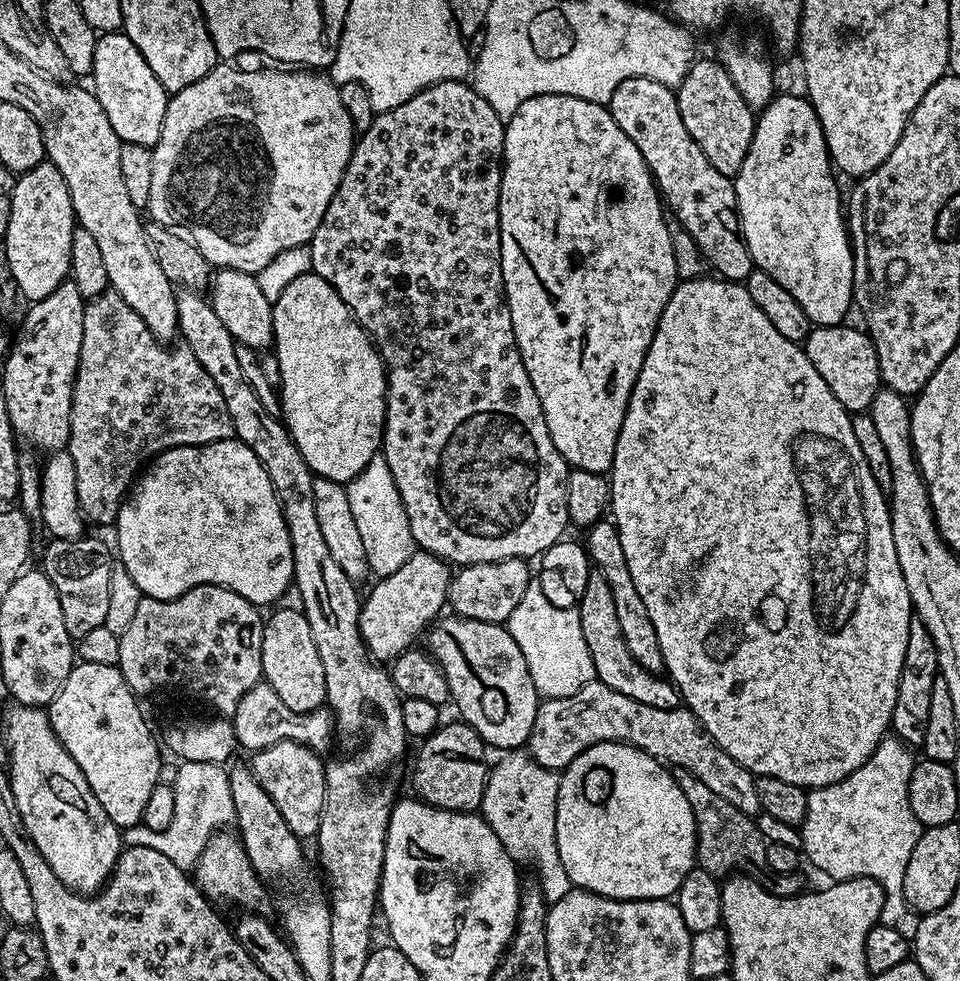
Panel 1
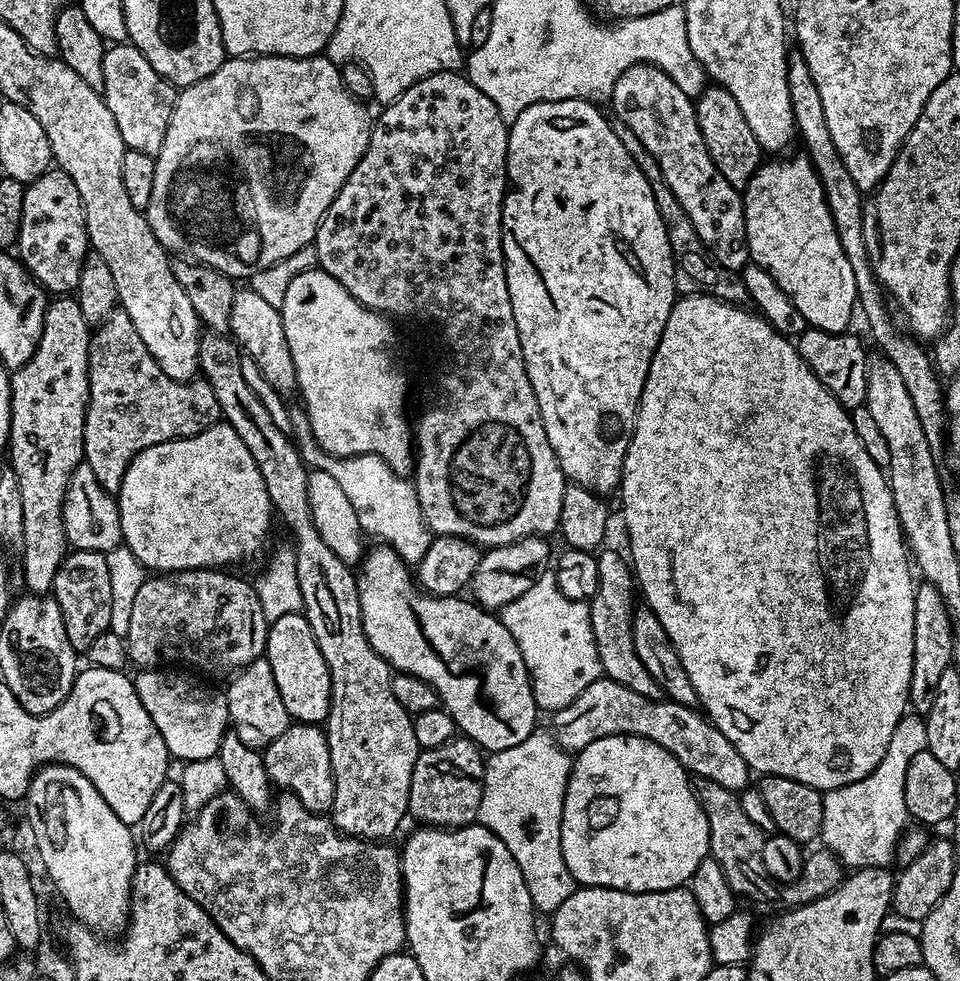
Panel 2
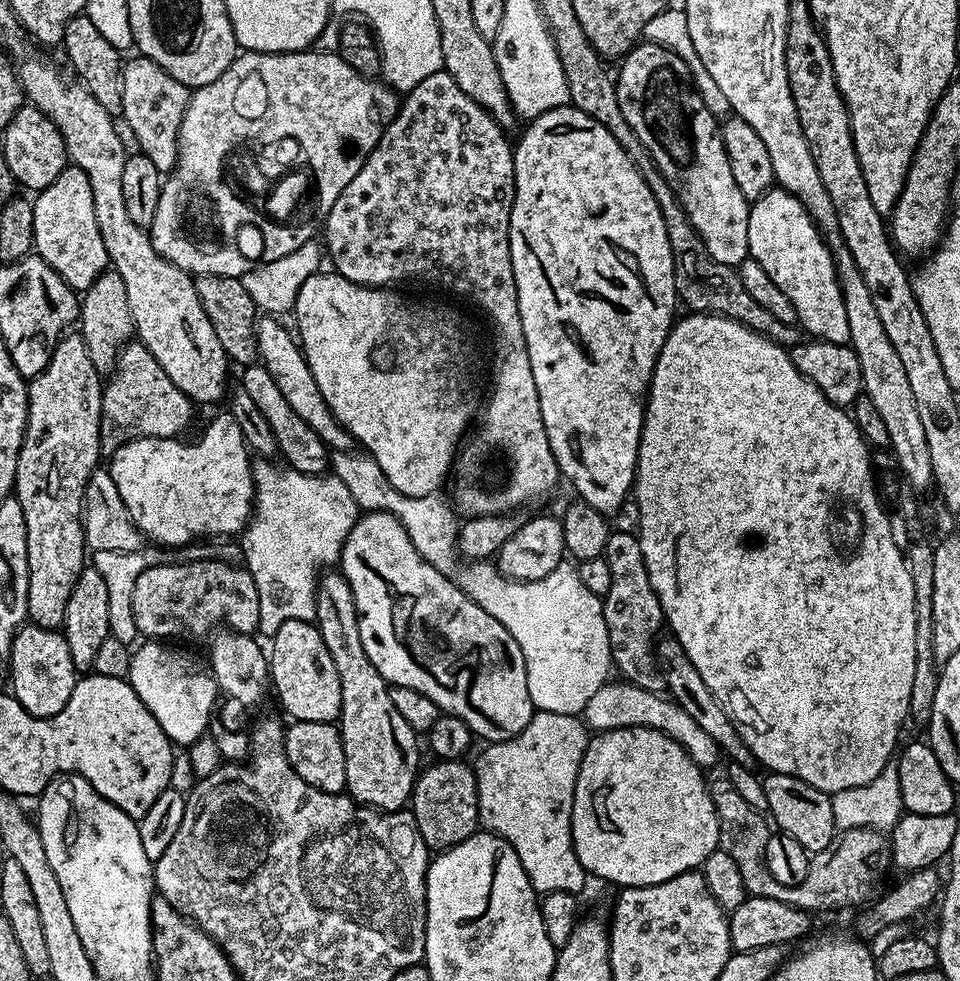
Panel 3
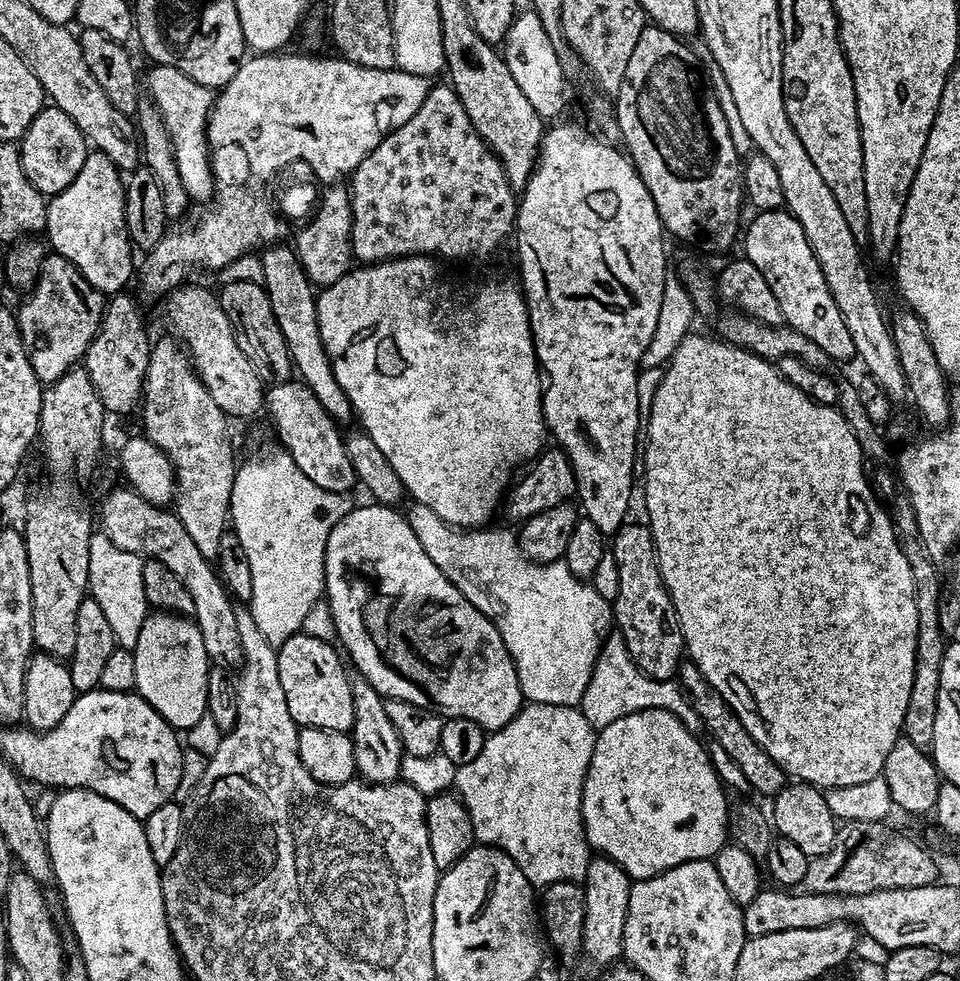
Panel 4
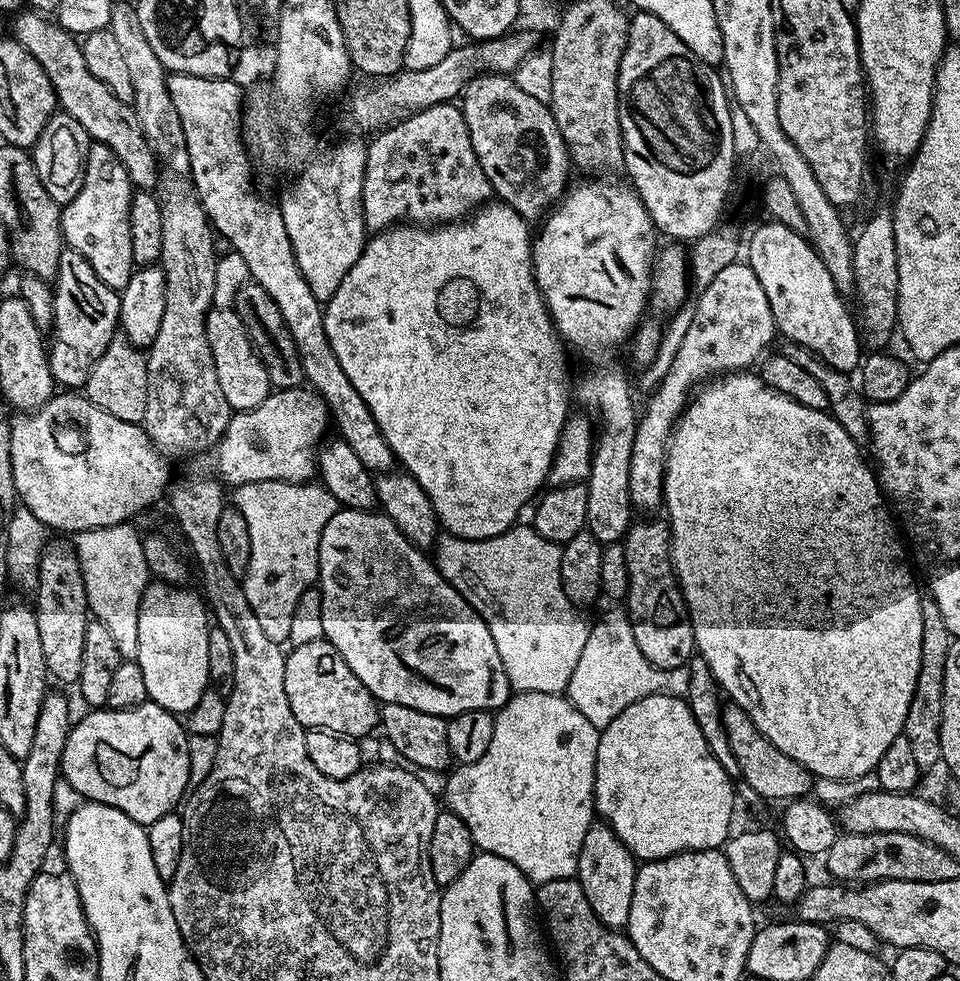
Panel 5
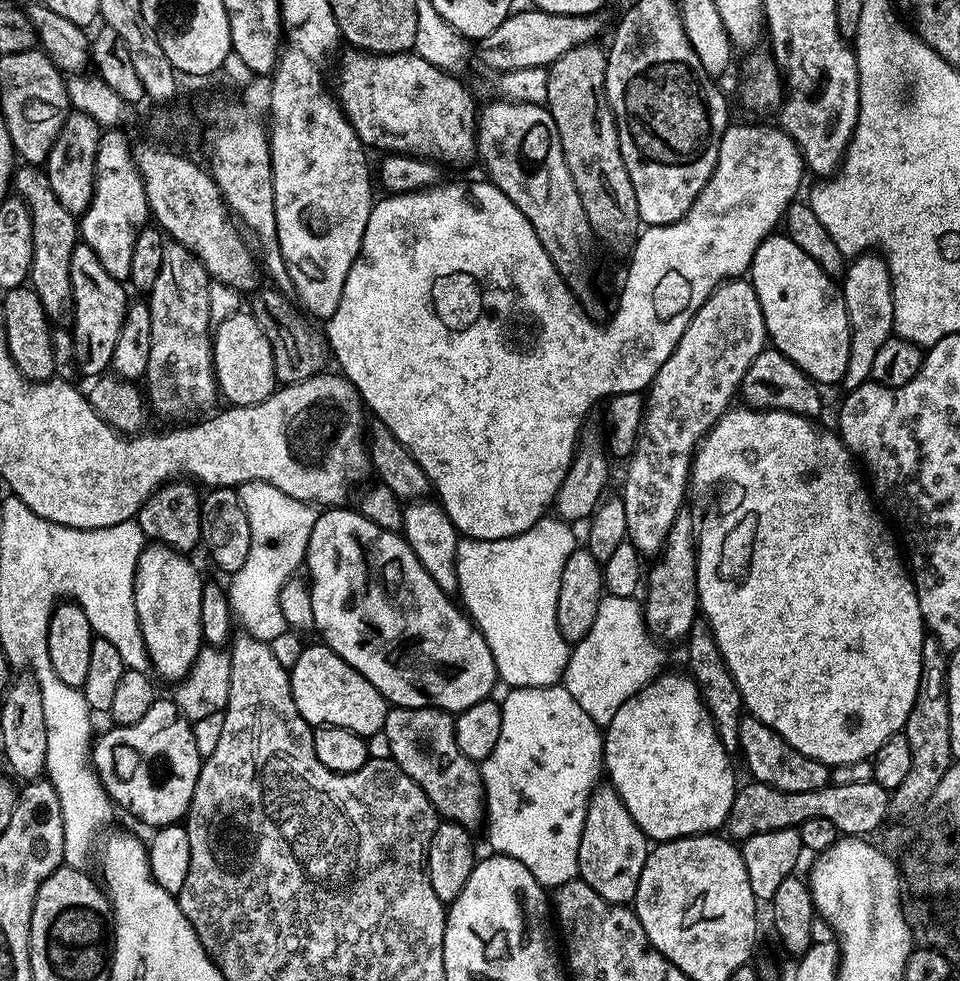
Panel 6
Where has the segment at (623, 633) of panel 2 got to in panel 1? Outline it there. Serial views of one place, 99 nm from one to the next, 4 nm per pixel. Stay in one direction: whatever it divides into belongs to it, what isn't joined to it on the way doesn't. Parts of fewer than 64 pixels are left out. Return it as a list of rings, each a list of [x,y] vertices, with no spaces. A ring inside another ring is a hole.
[[[589,571],[586,590],[580,599],[578,611],[582,622],[582,638],[586,638],[586,646],[594,662],[596,679],[600,683],[610,686],[610,690],[618,690],[618,694],[626,694],[626,698],[634,698],[634,702],[658,706],[658,710],[681,707],[682,701],[675,684],[661,678],[655,672],[647,672],[645,668],[638,666],[638,662],[634,662],[634,654],[630,654],[626,638],[622,638],[618,614],[614,611],[614,594],[600,572]]]

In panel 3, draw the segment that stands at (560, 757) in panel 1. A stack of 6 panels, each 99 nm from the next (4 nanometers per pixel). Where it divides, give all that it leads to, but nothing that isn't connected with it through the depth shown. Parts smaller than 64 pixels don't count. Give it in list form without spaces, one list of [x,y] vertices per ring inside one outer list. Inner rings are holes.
[[[619,683],[603,684],[598,694],[594,694],[594,698],[590,698],[590,702],[584,707],[582,719],[593,733],[634,726],[653,728],[674,738],[674,742],[681,744],[702,770],[709,770],[722,760],[722,753],[714,738],[710,738],[710,734],[706,734],[706,730],[702,730],[702,726],[698,726],[698,722],[694,722],[694,718],[690,718],[690,714],[686,714],[686,710],[682,710],[682,706],[678,706],[675,700],[659,692],[642,690],[637,684]]]

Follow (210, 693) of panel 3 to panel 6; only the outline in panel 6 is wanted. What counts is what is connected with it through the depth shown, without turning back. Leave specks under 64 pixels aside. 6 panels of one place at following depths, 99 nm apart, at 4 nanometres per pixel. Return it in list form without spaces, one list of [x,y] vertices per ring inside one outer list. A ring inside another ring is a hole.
[[[149,543],[140,549],[132,581],[134,606],[151,671],[171,682],[180,682],[189,675],[202,649],[200,615],[205,581],[200,580],[199,570],[188,559],[185,553],[175,552],[165,544]]]

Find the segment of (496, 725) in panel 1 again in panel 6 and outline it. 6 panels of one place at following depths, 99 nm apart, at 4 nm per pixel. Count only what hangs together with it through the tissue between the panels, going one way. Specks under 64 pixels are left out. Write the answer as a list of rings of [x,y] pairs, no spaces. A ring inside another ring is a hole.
[[[348,506],[329,507],[321,511],[314,522],[314,530],[310,534],[308,543],[306,572],[310,577],[312,601],[314,602],[314,628],[315,631],[320,631],[319,639],[328,647],[333,648],[347,664],[354,666],[358,674],[365,676],[383,694],[389,705],[397,708],[441,708],[442,711],[449,714],[459,714],[470,706],[474,706],[474,702],[482,702],[493,695],[492,687],[497,687],[498,677],[494,666],[494,654],[490,654],[490,646],[486,646],[486,638],[465,615],[461,605],[449,593],[443,592],[438,582],[430,578],[430,574],[426,574],[422,562],[418,562],[414,550],[410,550],[403,535],[379,528],[374,522],[366,519],[359,510],[351,512]]]

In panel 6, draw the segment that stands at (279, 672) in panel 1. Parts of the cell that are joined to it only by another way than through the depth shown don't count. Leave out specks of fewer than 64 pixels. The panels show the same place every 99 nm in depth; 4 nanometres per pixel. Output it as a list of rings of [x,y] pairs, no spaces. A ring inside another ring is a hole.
[[[323,642],[315,643],[309,648],[308,645],[301,647],[298,662],[294,662],[294,666],[290,670],[294,706],[298,706],[298,714],[302,714],[304,721],[310,725],[350,730],[365,738],[372,738],[375,732],[376,735],[383,733],[386,714],[390,707],[383,694],[365,676],[358,674],[358,670],[354,670],[354,666],[347,664],[333,648]]]

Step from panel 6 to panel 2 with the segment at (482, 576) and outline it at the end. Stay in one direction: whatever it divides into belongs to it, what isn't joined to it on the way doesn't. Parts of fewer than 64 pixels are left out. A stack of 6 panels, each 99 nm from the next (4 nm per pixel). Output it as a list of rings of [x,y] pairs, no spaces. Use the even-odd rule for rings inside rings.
[[[296,410],[292,415],[292,431],[294,443],[300,456],[309,469],[330,474],[334,482],[346,494],[350,506],[354,506],[354,514],[358,518],[358,526],[365,537],[377,536],[381,545],[392,548],[409,566],[419,564],[422,554],[432,545],[434,533],[424,521],[420,509],[416,485],[408,476],[400,476],[380,456],[374,454],[358,454],[357,456],[331,456],[312,437],[312,428],[308,424],[308,416],[303,410]],[[555,575],[541,576],[522,598],[499,609],[498,615],[514,642],[518,642],[518,650],[522,650],[528,678],[532,681],[532,693],[541,713],[554,714],[570,706],[590,682],[601,679],[588,604],[582,600],[567,600],[558,590]]]

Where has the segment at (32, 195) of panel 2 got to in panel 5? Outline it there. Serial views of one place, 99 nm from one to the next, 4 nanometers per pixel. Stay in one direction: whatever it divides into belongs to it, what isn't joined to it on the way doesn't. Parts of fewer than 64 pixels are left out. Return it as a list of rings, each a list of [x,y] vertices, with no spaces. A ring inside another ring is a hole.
[[[92,142],[88,145],[82,190],[78,190],[78,198],[74,198],[74,202],[63,205],[60,214],[65,245],[78,250],[78,254],[82,254],[82,258],[94,266],[94,274],[98,274],[106,286],[117,290],[130,282],[134,271],[130,254],[130,204],[133,191],[131,178],[126,174],[122,162],[116,160],[110,146]]]

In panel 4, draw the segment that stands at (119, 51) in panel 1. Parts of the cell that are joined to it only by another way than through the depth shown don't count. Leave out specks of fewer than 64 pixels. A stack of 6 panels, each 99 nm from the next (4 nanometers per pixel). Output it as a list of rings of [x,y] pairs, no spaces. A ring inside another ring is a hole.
[[[153,63],[151,67],[148,80],[146,76],[146,92],[147,95],[148,92],[152,95],[149,96],[150,103],[158,109],[166,122],[182,186],[189,201],[211,201],[214,196],[214,181],[208,143],[208,116],[212,113],[214,103],[213,89],[202,86],[202,82],[194,82],[194,78],[182,74],[182,70],[174,70],[174,66]]]

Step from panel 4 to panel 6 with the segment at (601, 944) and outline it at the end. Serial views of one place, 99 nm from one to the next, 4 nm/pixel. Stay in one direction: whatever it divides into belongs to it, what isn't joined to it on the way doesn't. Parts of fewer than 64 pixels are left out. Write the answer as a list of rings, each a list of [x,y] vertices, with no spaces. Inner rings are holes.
[[[611,786],[600,787],[593,787],[588,797],[588,809],[582,826],[582,842],[578,846],[579,879],[588,883],[606,902],[628,906],[636,899],[638,878],[642,874],[642,866],[650,851],[650,841],[630,818],[630,812],[626,810],[616,789]]]

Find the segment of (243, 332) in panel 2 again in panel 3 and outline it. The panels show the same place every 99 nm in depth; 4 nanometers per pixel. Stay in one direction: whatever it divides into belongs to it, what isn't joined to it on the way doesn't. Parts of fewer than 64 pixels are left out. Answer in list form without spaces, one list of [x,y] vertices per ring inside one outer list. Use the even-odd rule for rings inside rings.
[[[264,314],[256,322],[256,350],[259,363],[269,372],[270,378],[277,383],[290,408],[312,430],[332,452],[346,452],[353,447],[352,435],[338,422],[338,418],[326,406],[326,398],[322,398],[322,390],[318,390],[318,382],[314,382],[314,374],[310,374],[310,366],[304,357],[304,349],[300,347],[297,337],[284,324],[279,324],[277,317]]]

